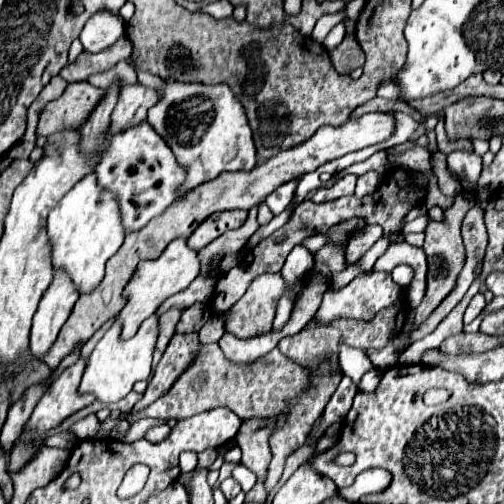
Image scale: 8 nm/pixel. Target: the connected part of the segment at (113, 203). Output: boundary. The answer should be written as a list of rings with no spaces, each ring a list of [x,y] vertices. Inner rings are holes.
[[[90,173],[82,177],[50,211],[48,235],[52,243],[54,269],[62,267],[72,277],[80,293],[88,293],[102,281],[104,265],[122,247],[126,233],[116,197],[110,191],[104,191],[104,187],[98,185],[96,175]]]

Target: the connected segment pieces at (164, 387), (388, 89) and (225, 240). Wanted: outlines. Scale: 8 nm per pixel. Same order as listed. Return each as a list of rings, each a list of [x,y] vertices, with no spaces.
[[[176,333],[172,337],[168,349],[164,351],[160,363],[156,365],[154,377],[148,381],[148,389],[144,391],[142,399],[134,405],[134,409],[142,411],[144,407],[148,407],[156,399],[160,399],[164,393],[168,393],[172,383],[182,375],[184,367],[188,367],[188,361],[194,359],[198,349],[200,349],[198,333],[188,333],[188,335]]]
[[[384,81],[378,88],[377,96],[388,100],[398,101],[401,93],[397,84],[392,83],[392,81]]]
[[[252,207],[248,211],[248,219],[242,227],[238,227],[236,231],[226,231],[224,235],[220,235],[216,241],[212,241],[208,247],[200,249],[200,261],[202,261],[202,273],[208,271],[208,263],[214,255],[218,253],[238,253],[246,243],[248,239],[256,233],[256,229],[260,227],[258,221],[256,221],[256,215],[258,215],[258,207]]]

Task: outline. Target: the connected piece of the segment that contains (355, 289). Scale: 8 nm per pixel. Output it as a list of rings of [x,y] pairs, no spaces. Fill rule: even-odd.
[[[366,273],[366,275],[356,277],[350,285],[346,285],[340,291],[330,291],[328,289],[324,293],[322,305],[320,305],[320,309],[318,309],[318,313],[314,317],[320,319],[320,321],[324,321],[324,323],[328,323],[332,319],[340,319],[340,317],[370,321],[370,319],[374,319],[374,315],[380,309],[390,307],[400,297],[400,293],[402,293],[402,287],[392,281],[390,273]]]

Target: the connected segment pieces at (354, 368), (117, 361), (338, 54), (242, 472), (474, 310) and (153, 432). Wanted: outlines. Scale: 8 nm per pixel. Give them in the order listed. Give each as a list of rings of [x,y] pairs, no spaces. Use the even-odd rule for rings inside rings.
[[[342,343],[342,345],[340,345],[340,369],[344,371],[346,377],[352,379],[352,383],[354,383],[356,389],[358,389],[362,375],[364,375],[368,369],[372,369],[372,365],[364,359],[364,351],[352,349],[352,347],[348,347],[348,345]]]
[[[158,315],[148,317],[140,325],[138,333],[132,339],[126,339],[126,341],[120,339],[122,325],[114,321],[114,325],[98,341],[98,345],[94,347],[94,351],[88,359],[88,367],[84,371],[80,391],[82,393],[94,393],[100,403],[112,405],[112,403],[118,403],[122,397],[126,397],[132,391],[132,385],[136,381],[148,379],[150,377],[150,367],[152,367],[152,353],[154,353],[156,337],[158,337],[158,321],[160,321]]]
[[[346,35],[344,41],[330,51],[330,59],[338,73],[350,73],[364,65],[364,51],[354,35]]]
[[[236,465],[234,471],[232,471],[232,477],[242,485],[244,493],[248,493],[254,487],[254,483],[256,483],[256,475],[250,469],[246,469],[244,465]]]
[[[476,295],[472,301],[470,301],[470,305],[468,305],[468,309],[466,309],[466,313],[464,313],[464,323],[472,323],[482,311],[484,311],[484,307],[486,307],[486,301],[484,301],[484,295]]]
[[[154,425],[154,427],[150,427],[146,431],[144,439],[148,439],[150,443],[160,443],[160,441],[164,441],[168,437],[168,431],[170,431],[168,425]]]

